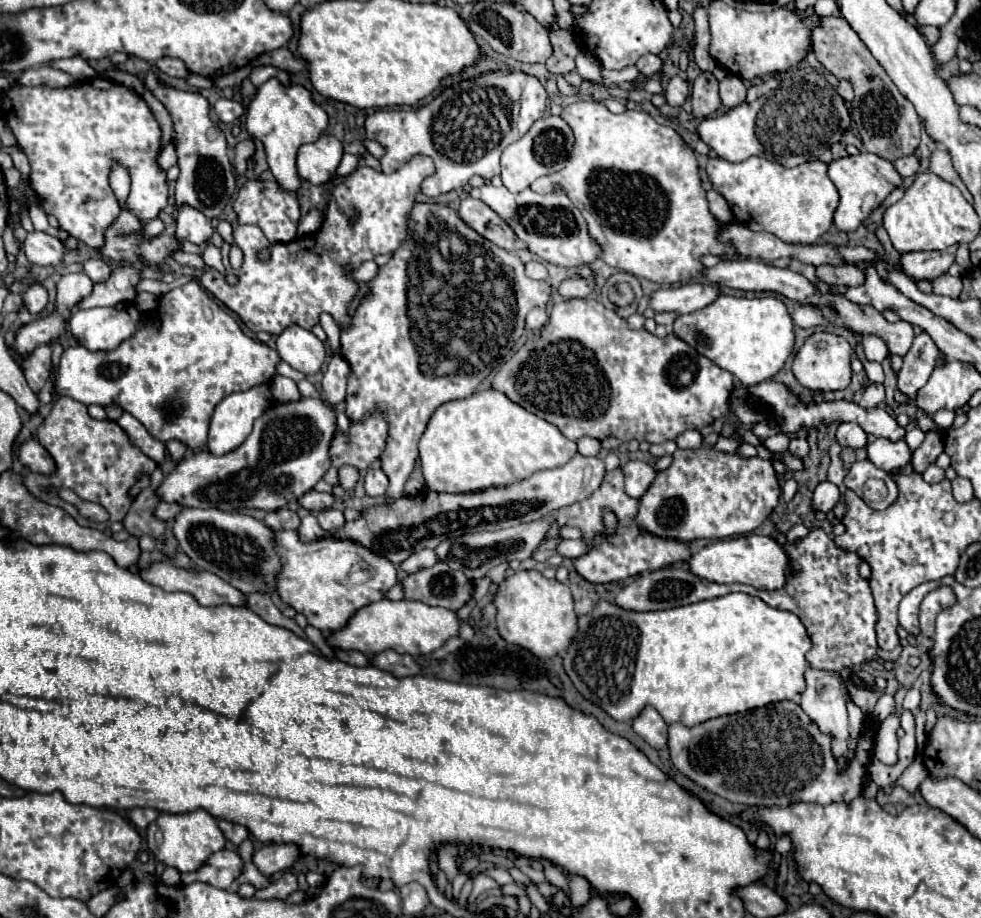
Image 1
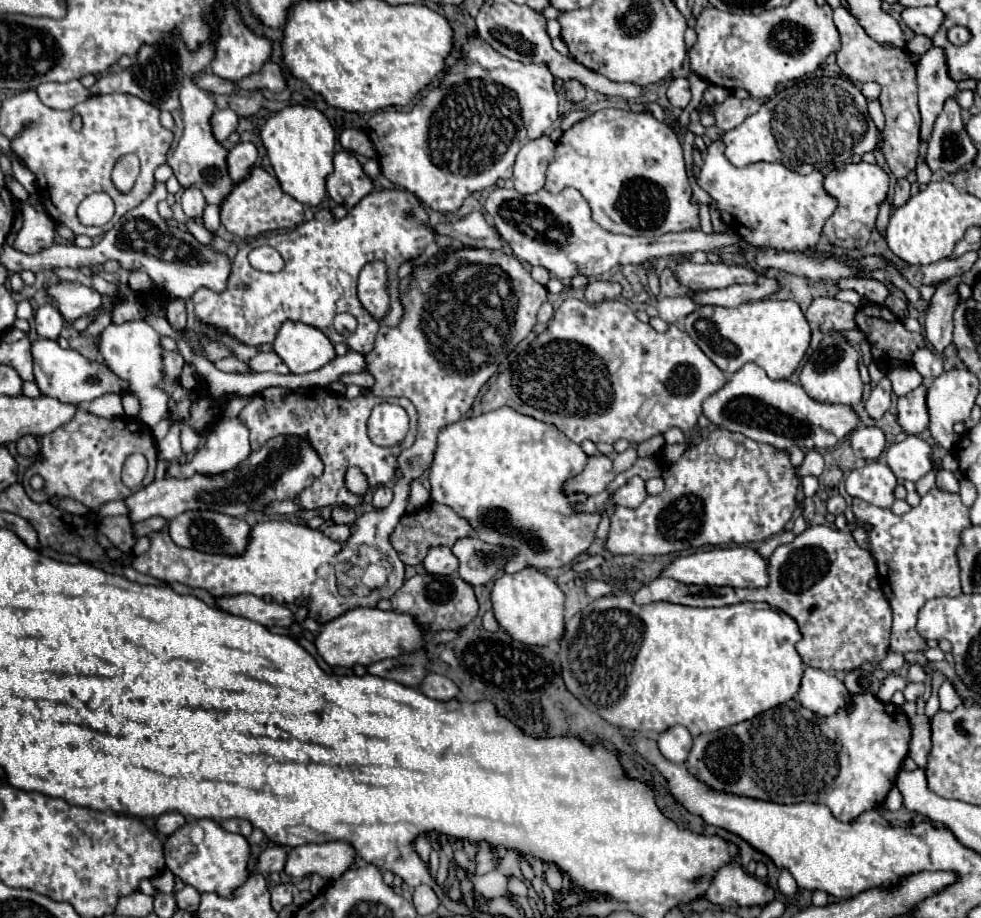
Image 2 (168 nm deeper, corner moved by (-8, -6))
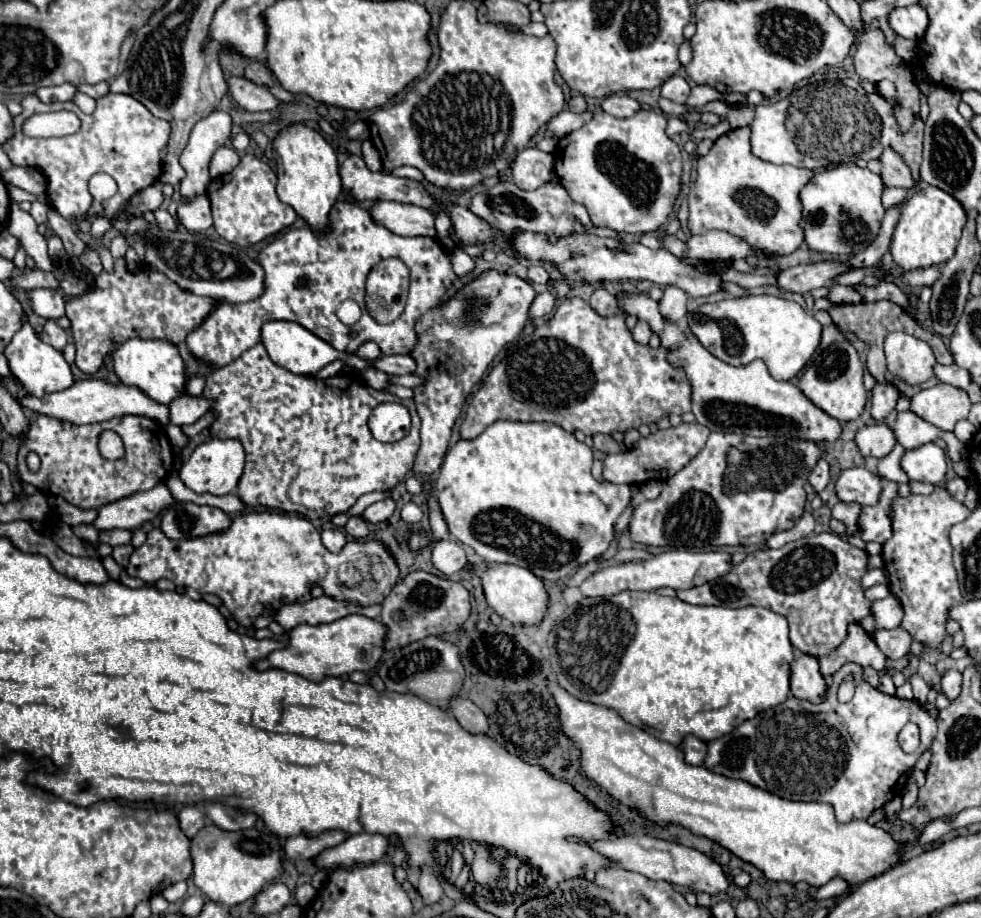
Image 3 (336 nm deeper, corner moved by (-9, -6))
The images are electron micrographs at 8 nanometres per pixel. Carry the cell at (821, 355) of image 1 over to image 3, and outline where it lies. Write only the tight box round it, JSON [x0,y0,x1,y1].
[800,341,868,423]

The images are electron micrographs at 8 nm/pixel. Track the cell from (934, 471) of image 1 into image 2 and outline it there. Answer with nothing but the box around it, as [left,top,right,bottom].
[937,469,959,493]

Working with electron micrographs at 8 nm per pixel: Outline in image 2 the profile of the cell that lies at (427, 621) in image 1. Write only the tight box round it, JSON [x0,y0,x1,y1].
[315,609,423,667]

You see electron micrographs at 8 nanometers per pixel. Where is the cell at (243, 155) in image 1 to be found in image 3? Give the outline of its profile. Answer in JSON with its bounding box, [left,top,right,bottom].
[210,147,240,179]

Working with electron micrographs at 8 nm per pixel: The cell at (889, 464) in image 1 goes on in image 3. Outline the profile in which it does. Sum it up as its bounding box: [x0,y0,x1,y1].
[900,443,946,485]

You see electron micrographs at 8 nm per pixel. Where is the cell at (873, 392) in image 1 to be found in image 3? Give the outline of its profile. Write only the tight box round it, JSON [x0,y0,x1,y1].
[872,383,900,421]

